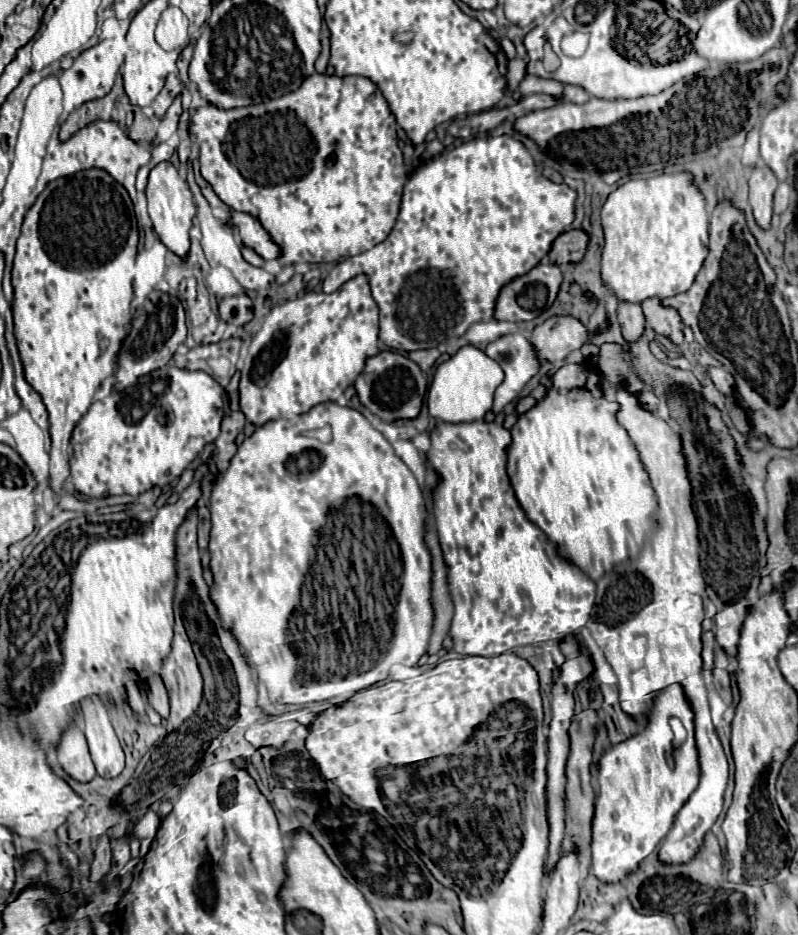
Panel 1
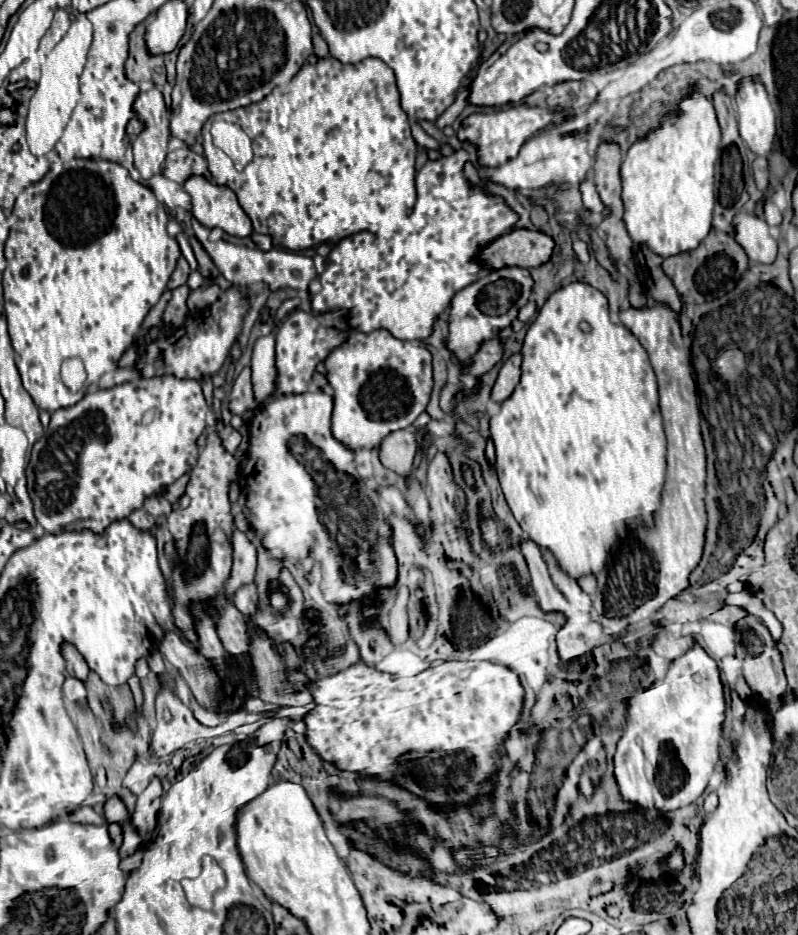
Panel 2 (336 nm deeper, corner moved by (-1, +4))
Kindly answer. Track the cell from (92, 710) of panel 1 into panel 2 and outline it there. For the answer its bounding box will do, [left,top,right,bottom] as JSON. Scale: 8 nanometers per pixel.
[62,643,88,679]

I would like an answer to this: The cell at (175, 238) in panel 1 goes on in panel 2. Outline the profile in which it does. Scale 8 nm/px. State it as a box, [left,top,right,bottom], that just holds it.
[132,87,168,179]

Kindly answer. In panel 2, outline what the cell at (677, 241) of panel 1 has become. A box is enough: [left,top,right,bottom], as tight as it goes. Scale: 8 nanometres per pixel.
[620,83,722,257]

